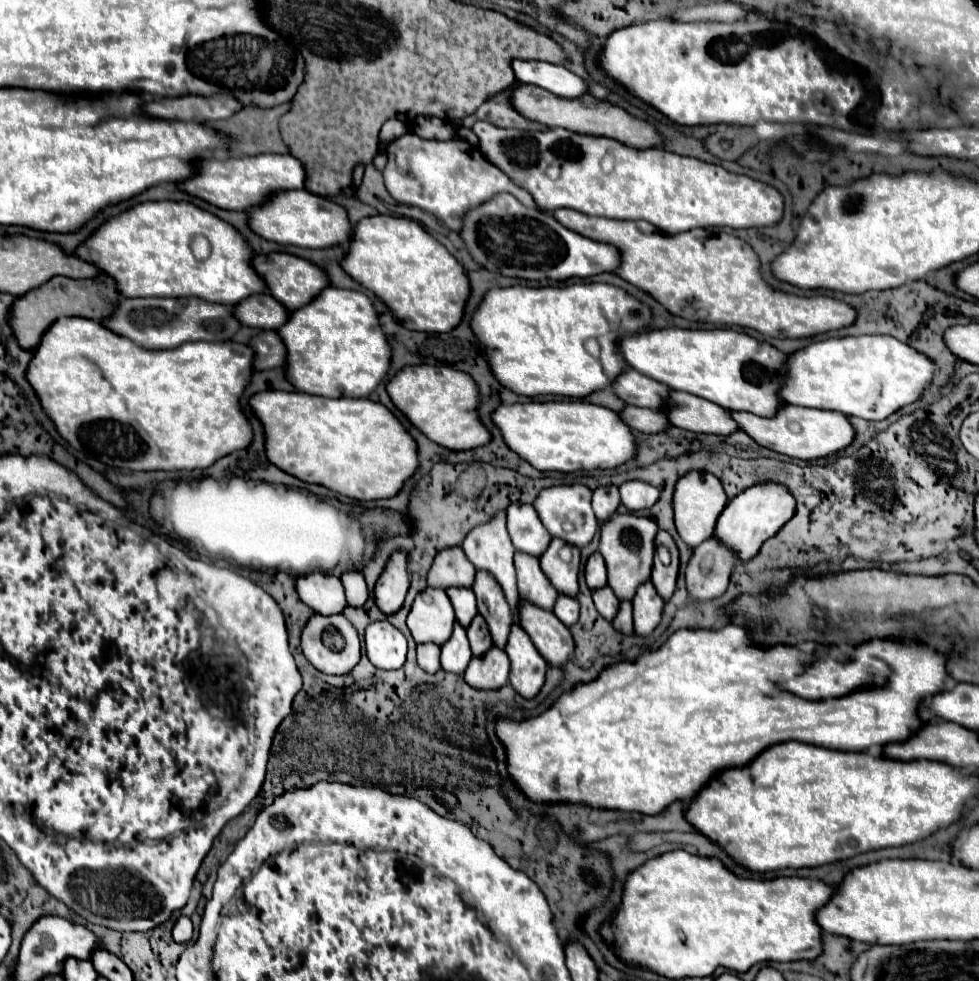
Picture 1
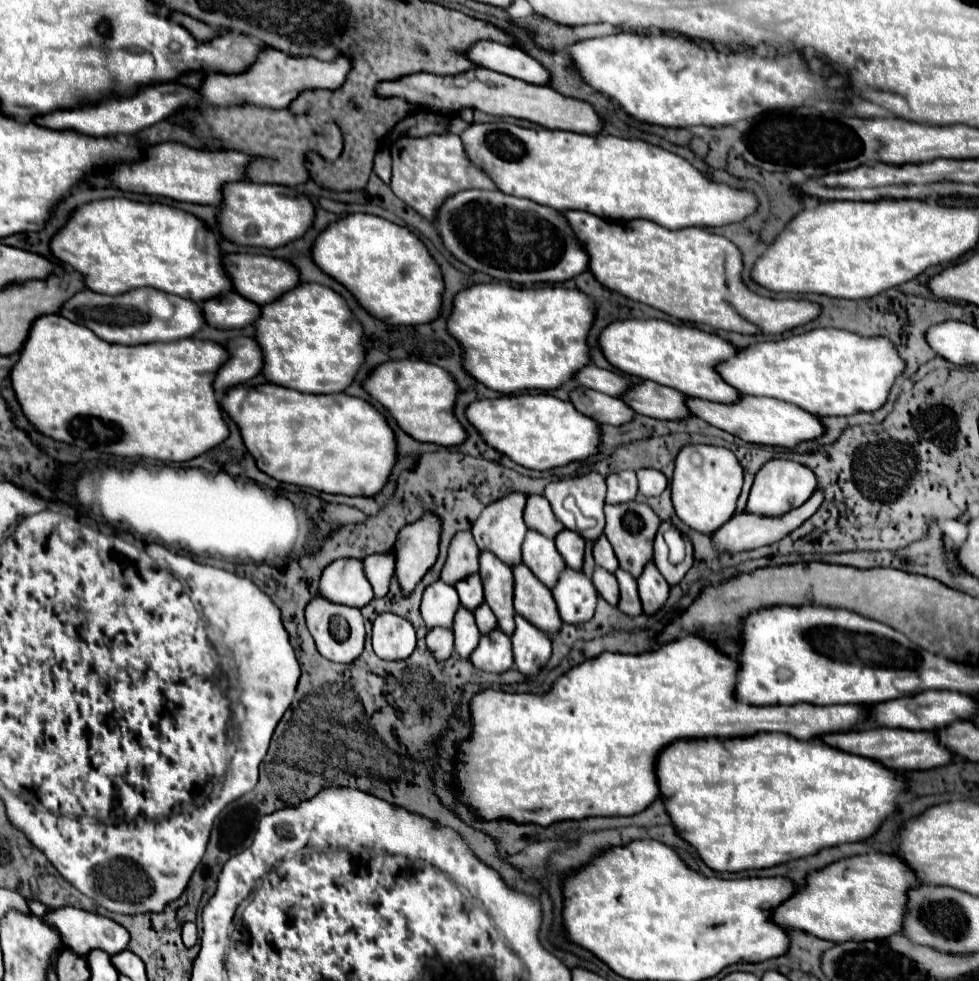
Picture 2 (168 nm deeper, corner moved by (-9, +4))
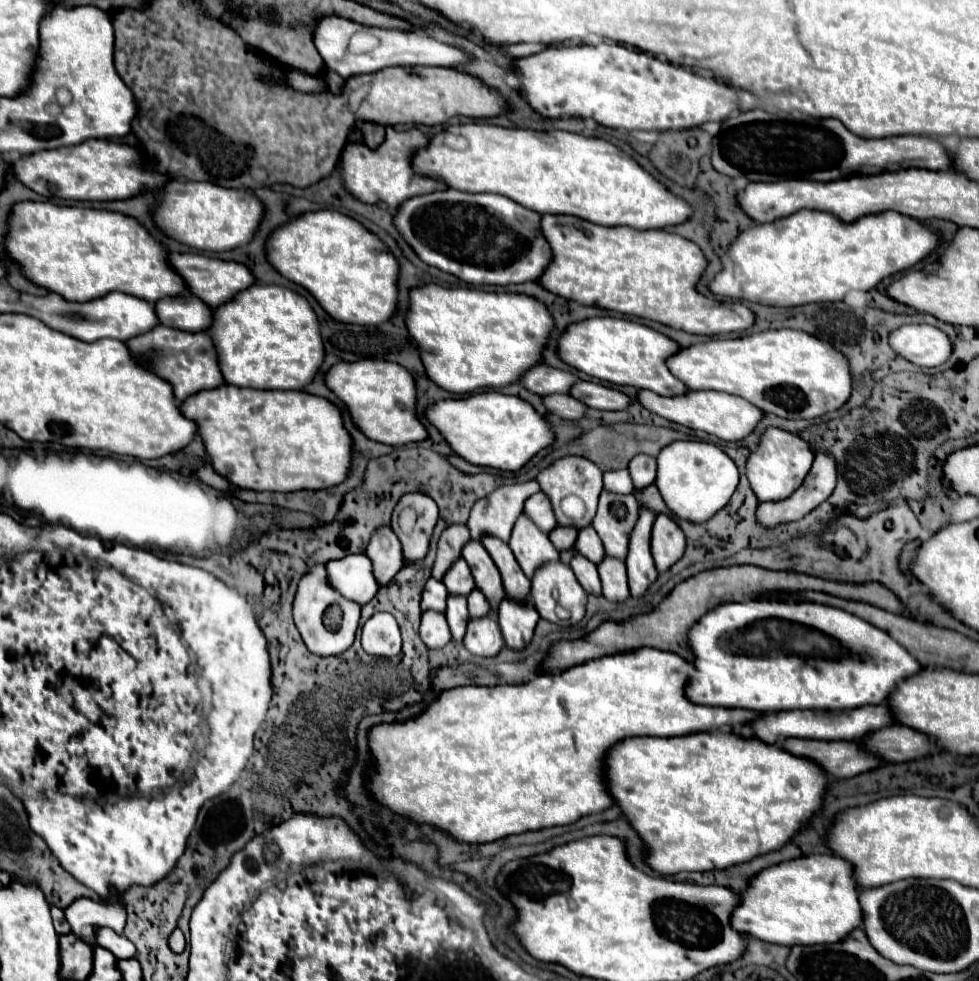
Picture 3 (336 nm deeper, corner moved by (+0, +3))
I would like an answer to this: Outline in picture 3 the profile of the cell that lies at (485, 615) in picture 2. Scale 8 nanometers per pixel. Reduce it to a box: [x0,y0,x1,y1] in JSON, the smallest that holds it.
[468,589,490,619]

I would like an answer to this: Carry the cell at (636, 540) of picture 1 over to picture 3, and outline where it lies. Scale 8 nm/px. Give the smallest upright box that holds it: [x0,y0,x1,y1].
[592,493,638,559]

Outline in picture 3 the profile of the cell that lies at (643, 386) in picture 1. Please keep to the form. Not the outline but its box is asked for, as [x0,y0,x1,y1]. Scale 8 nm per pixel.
[518,365,578,397]

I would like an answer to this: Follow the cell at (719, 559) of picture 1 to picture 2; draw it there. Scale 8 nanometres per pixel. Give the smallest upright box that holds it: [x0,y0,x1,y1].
[713,490,823,554]

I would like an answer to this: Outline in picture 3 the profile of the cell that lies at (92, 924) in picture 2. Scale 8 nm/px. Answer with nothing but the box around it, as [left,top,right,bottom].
[64,897,126,935]

